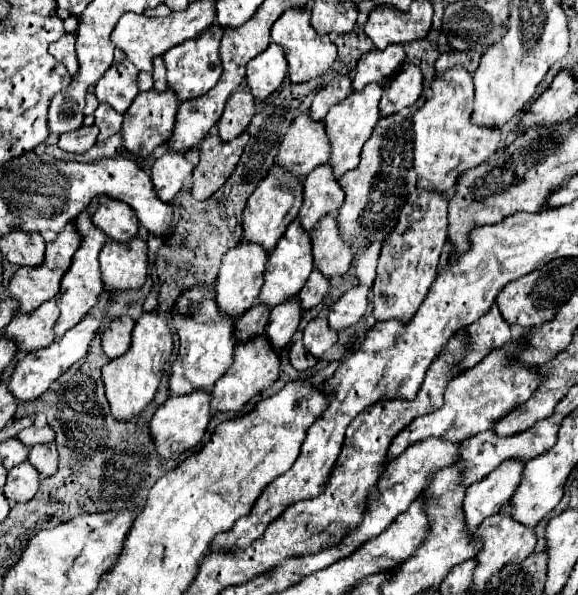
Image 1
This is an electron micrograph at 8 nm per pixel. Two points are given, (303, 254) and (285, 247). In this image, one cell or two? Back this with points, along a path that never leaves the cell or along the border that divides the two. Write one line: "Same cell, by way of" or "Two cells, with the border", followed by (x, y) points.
Same cell, by way of (294, 252)

